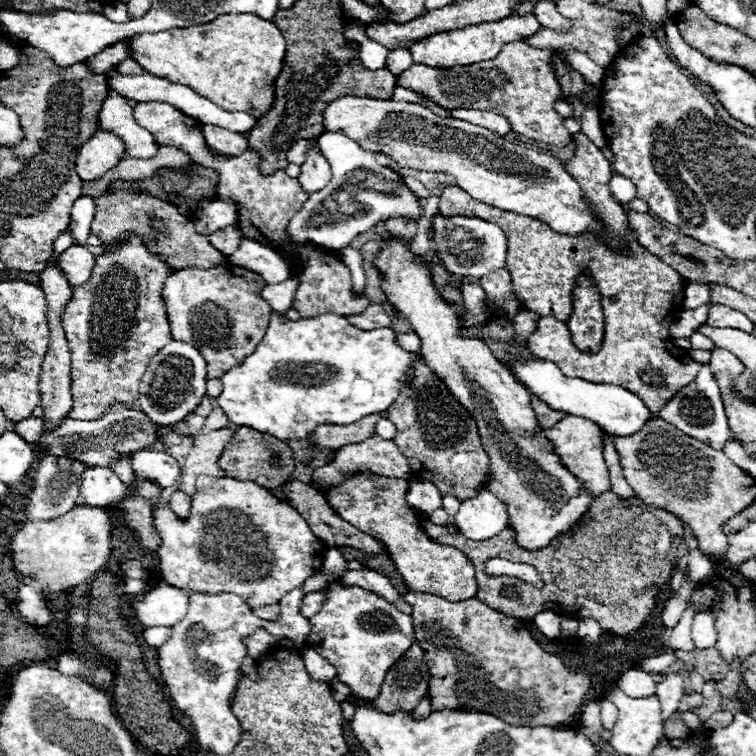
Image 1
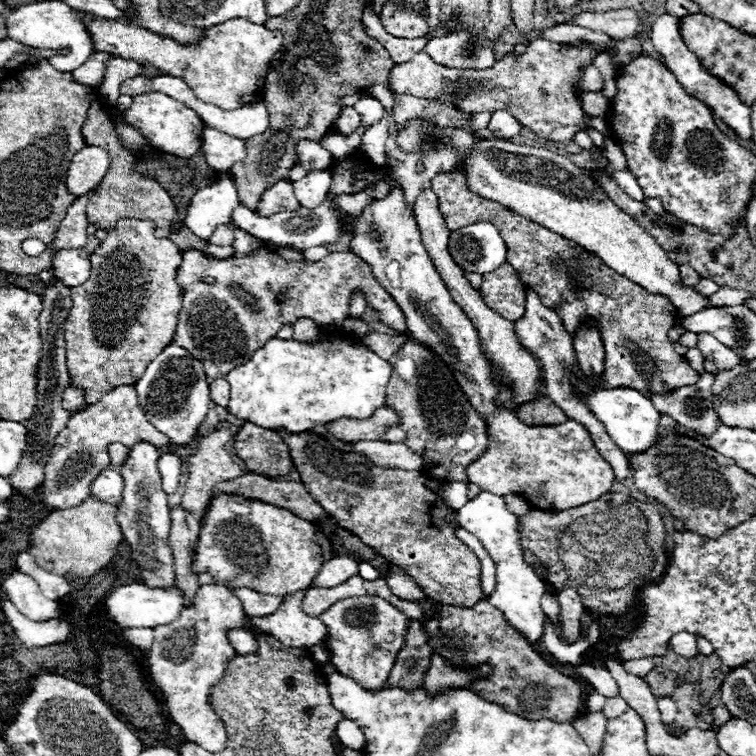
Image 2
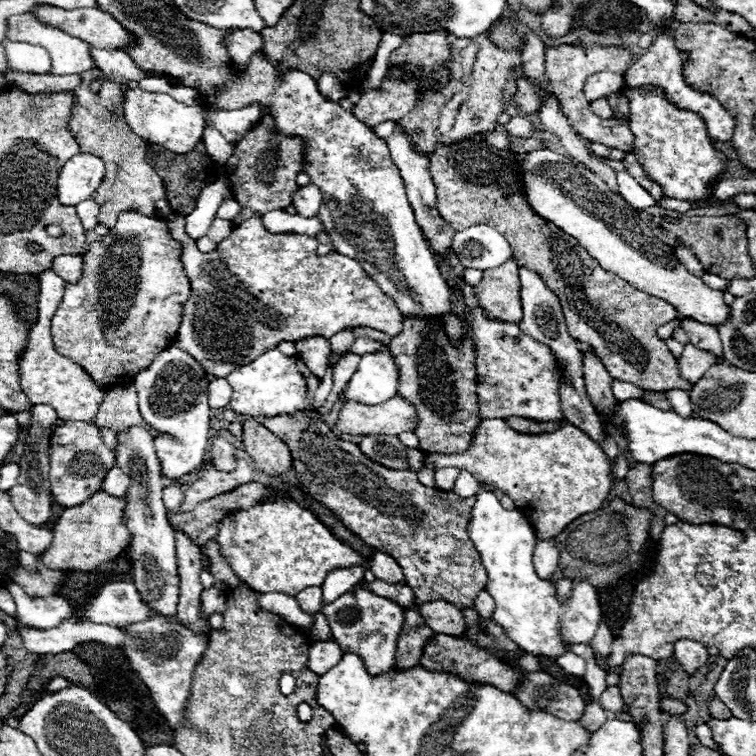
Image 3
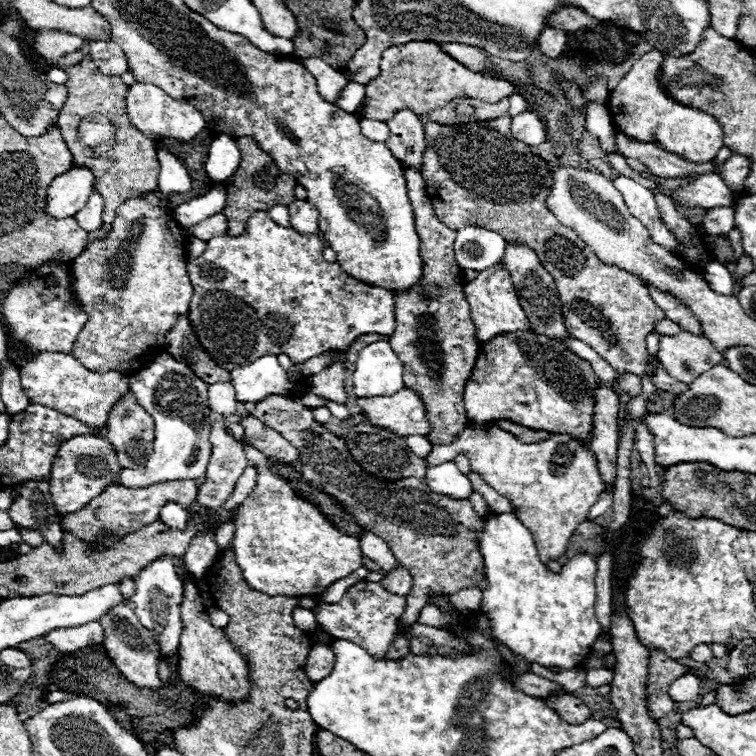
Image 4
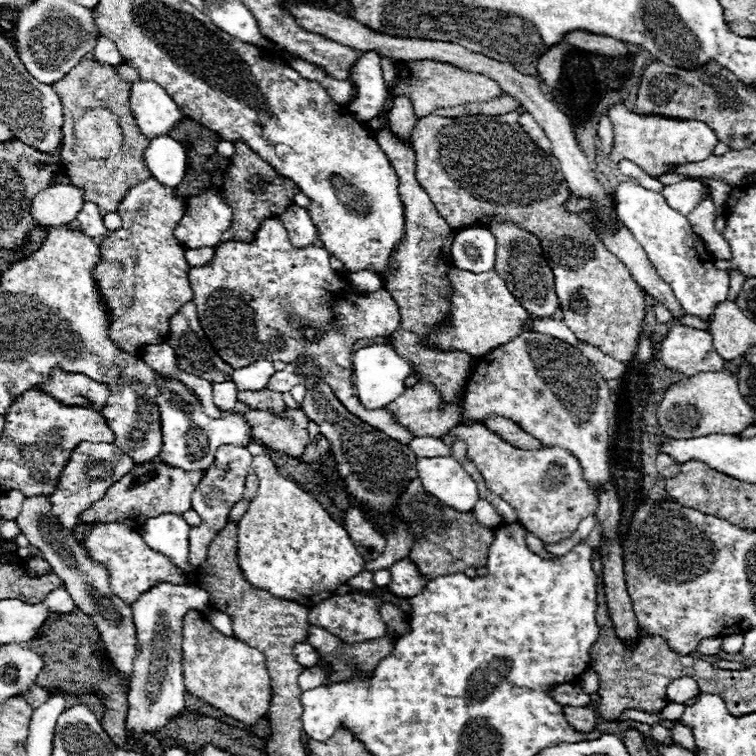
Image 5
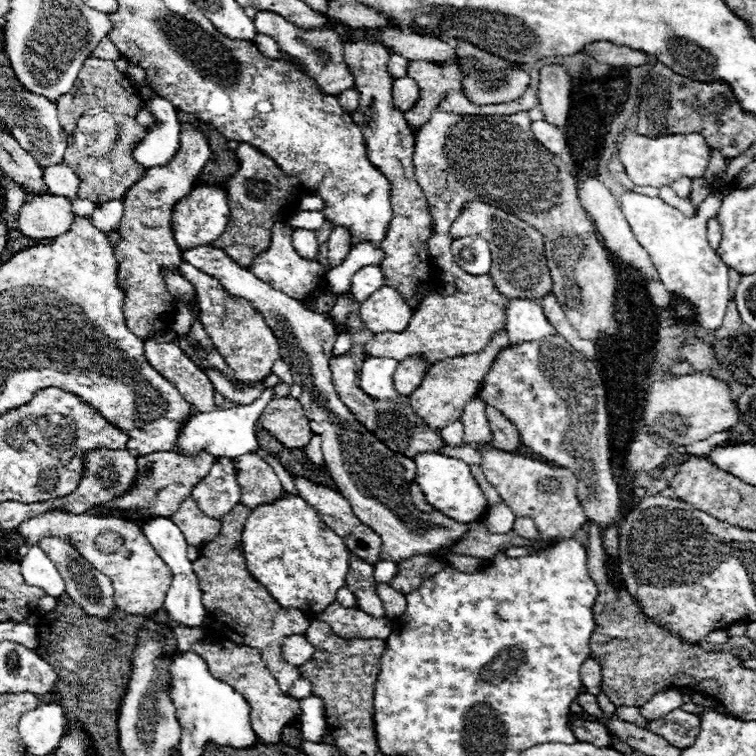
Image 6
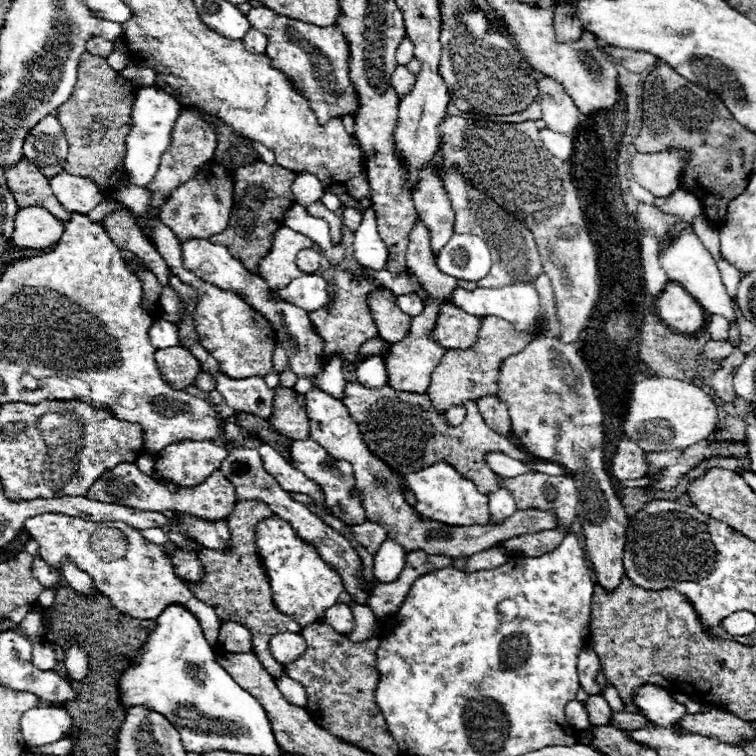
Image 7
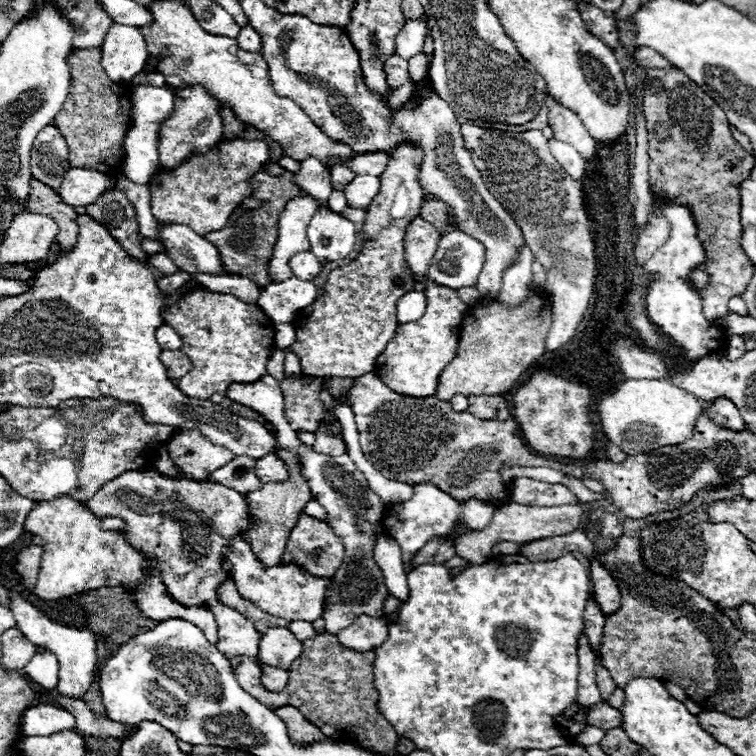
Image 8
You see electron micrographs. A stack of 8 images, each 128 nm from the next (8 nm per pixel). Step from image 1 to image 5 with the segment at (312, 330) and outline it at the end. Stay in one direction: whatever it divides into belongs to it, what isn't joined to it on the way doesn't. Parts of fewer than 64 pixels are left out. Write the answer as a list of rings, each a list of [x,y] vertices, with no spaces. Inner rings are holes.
[[[372,344],[372,346],[360,348],[358,352],[354,352],[352,366],[354,367],[353,384],[356,388],[356,396],[360,404],[368,410],[382,408],[394,398],[398,398],[406,390],[404,380],[412,372],[412,366],[406,360],[402,360],[388,344]],[[256,360],[254,364],[246,366],[246,368],[236,368],[234,370],[234,384],[238,390],[264,390],[268,380],[274,374],[274,366],[270,360]]]

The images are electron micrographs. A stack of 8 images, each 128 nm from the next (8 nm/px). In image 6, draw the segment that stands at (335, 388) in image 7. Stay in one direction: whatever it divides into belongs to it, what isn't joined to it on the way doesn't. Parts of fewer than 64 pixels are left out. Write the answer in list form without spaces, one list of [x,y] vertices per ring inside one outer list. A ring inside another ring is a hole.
[[[340,332],[334,344],[334,354],[346,354],[352,346],[352,336],[348,332]]]

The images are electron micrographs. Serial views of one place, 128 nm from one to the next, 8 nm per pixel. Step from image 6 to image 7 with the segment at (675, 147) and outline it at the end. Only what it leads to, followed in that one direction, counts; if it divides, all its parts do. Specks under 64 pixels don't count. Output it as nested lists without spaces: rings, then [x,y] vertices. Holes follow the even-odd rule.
[[[664,150],[654,154],[636,152],[630,158],[632,180],[654,196],[670,196],[678,188],[682,164],[686,164],[686,150]]]

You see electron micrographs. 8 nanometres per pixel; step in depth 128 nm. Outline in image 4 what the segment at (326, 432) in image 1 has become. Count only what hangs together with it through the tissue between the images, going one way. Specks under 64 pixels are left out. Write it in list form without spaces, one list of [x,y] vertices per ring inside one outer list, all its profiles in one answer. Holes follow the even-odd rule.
[[[408,388],[392,396],[364,400],[358,398],[356,406],[362,410],[372,426],[398,432],[398,436],[408,436],[410,432],[418,432],[424,436],[430,430],[426,408],[422,406],[420,396]]]

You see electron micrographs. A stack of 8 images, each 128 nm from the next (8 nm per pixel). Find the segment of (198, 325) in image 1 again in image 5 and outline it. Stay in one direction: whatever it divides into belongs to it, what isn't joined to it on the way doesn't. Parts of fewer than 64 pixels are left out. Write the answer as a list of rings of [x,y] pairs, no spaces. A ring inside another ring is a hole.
[[[266,218],[254,238],[250,244],[216,244],[212,262],[188,272],[200,324],[218,356],[232,368],[244,368],[254,360],[294,362],[302,354],[312,356],[320,366],[320,377],[334,388],[334,394],[348,412],[354,412],[386,436],[408,444],[414,436],[396,424],[384,408],[366,410],[352,386],[352,344],[358,338],[390,336],[400,324],[400,310],[392,294],[386,288],[372,294],[356,292],[346,276],[342,278],[330,268],[330,252],[326,248],[292,246],[278,218]],[[226,294],[236,298],[228,298]],[[302,326],[322,336],[316,342],[308,342]]]

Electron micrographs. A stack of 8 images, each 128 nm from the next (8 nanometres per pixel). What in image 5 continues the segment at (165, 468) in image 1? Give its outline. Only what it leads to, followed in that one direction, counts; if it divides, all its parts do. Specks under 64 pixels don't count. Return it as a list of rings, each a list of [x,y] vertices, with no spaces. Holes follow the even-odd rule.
[[[172,512],[156,516],[140,528],[140,536],[142,536],[142,540],[146,540],[146,544],[150,548],[168,556],[184,572],[194,574],[194,570],[186,562],[188,532],[190,532],[190,526],[182,518],[182,514],[172,514]]]

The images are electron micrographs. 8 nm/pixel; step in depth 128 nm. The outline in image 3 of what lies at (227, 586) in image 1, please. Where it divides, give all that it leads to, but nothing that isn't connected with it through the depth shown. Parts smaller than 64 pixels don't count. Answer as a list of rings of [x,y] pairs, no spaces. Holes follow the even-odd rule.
[[[266,500],[250,510],[224,516],[218,522],[218,536],[214,540],[232,572],[254,592],[282,592],[296,596],[308,586],[320,586],[326,574],[338,566],[366,564],[356,550],[336,540],[322,522],[292,500]]]

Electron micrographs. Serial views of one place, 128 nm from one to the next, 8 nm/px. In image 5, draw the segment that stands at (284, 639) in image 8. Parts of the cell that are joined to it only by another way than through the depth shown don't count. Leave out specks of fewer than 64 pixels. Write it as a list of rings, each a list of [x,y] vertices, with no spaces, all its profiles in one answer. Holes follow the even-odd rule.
[[[302,642],[302,644],[296,644],[296,660],[298,662],[302,662],[306,668],[308,666],[314,666],[316,664],[316,660],[318,660],[318,654],[316,654],[316,650],[308,644],[308,642]]]

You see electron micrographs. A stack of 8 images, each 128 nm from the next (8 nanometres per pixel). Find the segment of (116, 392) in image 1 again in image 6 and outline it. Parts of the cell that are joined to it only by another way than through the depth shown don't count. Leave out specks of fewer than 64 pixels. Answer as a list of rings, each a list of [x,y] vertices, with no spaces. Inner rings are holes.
[[[184,124],[180,130],[180,148],[176,158],[164,168],[146,170],[146,174],[126,192],[122,200],[124,218],[118,230],[120,242],[114,246],[114,256],[118,256],[118,268],[122,268],[122,288],[126,288],[126,326],[140,340],[148,340],[150,332],[162,332],[172,324],[176,298],[168,292],[164,274],[180,274],[178,264],[182,264],[182,250],[172,234],[172,210],[178,200],[192,190],[196,176],[208,160],[210,148],[206,136],[190,124]]]

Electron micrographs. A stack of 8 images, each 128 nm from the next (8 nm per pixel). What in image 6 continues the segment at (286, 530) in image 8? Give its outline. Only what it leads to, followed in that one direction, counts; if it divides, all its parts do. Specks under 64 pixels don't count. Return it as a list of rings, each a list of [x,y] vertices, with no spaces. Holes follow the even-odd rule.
[[[238,504],[232,512],[228,512],[222,518],[222,528],[218,536],[210,544],[200,548],[200,556],[194,562],[194,572],[202,590],[202,604],[210,612],[210,616],[224,622],[236,634],[240,634],[246,646],[256,648],[262,654],[270,674],[278,680],[282,692],[290,696],[288,690],[292,688],[294,680],[300,678],[302,672],[298,666],[292,666],[282,658],[282,642],[292,634],[306,634],[310,620],[308,616],[304,616],[304,612],[296,608],[282,608],[280,604],[276,604],[270,592],[264,586],[260,586],[246,570],[242,556],[242,530],[244,520],[250,512],[250,508]]]

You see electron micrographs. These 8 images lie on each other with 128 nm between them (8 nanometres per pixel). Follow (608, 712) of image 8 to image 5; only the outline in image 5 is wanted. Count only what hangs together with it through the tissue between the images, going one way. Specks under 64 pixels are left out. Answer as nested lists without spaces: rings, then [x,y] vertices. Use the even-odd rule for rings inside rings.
[[[676,722],[676,726],[670,728],[670,732],[672,732],[672,738],[678,746],[682,746],[682,748],[686,748],[691,752],[696,751],[694,750],[696,748],[694,736],[692,736],[692,730],[688,726],[684,726],[682,722]]]

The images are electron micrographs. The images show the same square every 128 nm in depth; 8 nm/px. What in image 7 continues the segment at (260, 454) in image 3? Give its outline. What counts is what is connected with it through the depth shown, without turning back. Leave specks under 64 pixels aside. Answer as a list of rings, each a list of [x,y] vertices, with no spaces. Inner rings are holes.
[[[284,388],[274,390],[274,408],[268,418],[272,428],[290,440],[306,440],[310,438],[310,420],[306,414],[306,398],[304,394]]]

